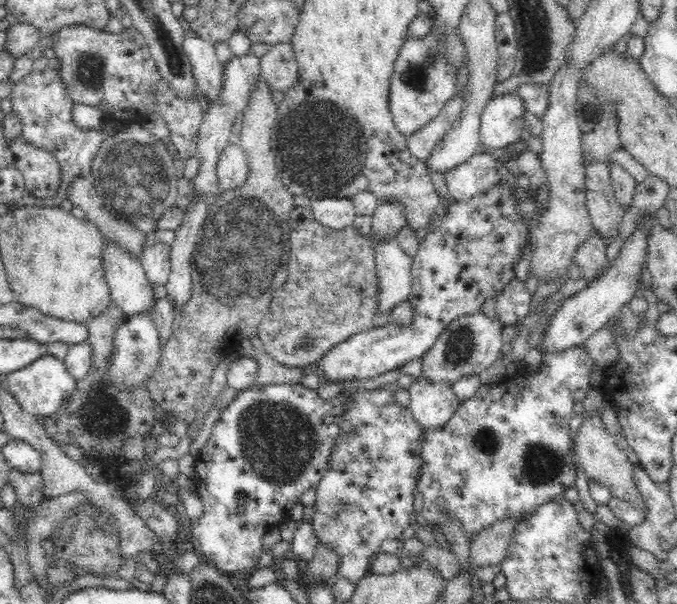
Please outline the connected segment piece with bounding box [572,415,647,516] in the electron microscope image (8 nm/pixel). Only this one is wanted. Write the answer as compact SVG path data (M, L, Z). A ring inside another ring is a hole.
M598 415L583 419L576 430L576 436L572 438L572 444L574 455L578 457L577 462L584 469L587 479L594 479L600 485L608 487L614 497L626 500L634 507L642 508L646 516L647 506L640 497L636 484L632 484L635 482L633 479L635 467L628 461L624 450L616 445L614 437L606 430Z

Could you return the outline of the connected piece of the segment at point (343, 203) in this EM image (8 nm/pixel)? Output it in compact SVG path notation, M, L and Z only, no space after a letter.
M323 196L313 199L311 209L320 224L334 230L352 225L357 215L352 199L344 196L342 198Z

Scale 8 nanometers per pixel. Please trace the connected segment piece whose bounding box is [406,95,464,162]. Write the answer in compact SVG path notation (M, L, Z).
M454 95L443 106L441 112L417 132L406 136L406 149L419 161L426 162L432 149L446 135L461 114L464 104L463 97Z

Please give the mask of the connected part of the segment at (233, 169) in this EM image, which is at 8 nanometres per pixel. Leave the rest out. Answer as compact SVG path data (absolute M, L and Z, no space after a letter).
M230 142L220 150L218 162L216 162L216 178L219 186L226 190L238 188L244 184L248 176L248 161L244 149Z

